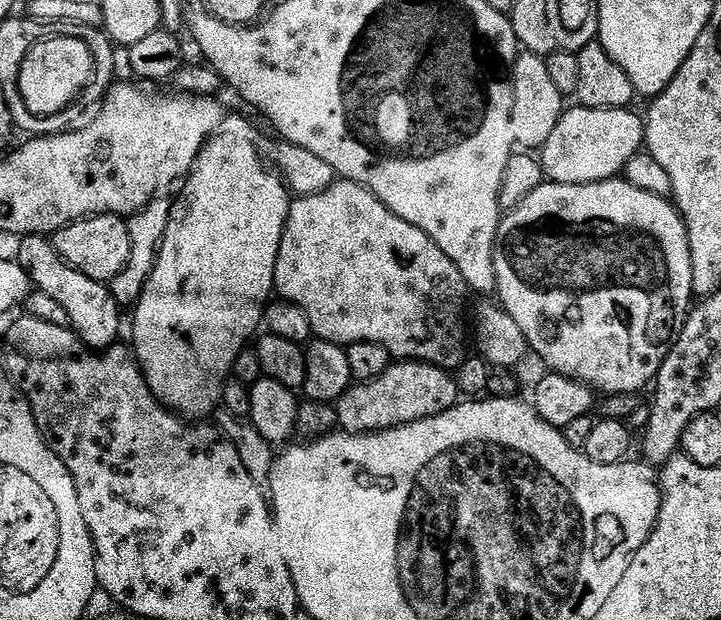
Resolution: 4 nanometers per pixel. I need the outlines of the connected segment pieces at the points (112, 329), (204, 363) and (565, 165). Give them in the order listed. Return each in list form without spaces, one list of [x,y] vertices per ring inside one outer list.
[[[25,236],[19,244],[19,264],[28,270],[33,285],[39,291],[50,294],[50,298],[66,306],[66,314],[70,314],[72,331],[93,350],[107,350],[113,347],[119,341],[116,339],[120,336],[122,308],[113,298],[109,285],[94,278],[86,278],[86,274],[66,264],[56,252],[51,239],[43,236]]]
[[[229,123],[221,128],[219,132],[215,132],[206,141],[203,152],[196,159],[196,165],[192,167],[190,175],[183,181],[182,187],[184,189],[181,190],[180,197],[175,197],[168,229],[164,235],[164,241],[160,244],[160,253],[156,255],[156,265],[142,290],[140,301],[134,305],[136,317],[132,320],[132,336],[136,339],[134,355],[140,362],[140,368],[144,371],[144,377],[153,394],[160,399],[165,408],[172,409],[173,412],[184,418],[193,416],[191,419],[196,422],[203,421],[208,418],[208,415],[216,407],[218,409],[221,407],[224,399],[224,389],[230,380],[228,375],[231,374],[232,367],[236,364],[236,359],[243,354],[244,347],[248,344],[248,339],[252,335],[255,337],[261,331],[264,322],[264,310],[274,296],[276,263],[280,257],[282,238],[288,225],[288,215],[292,209],[293,201],[288,185],[271,167],[268,169],[264,165],[264,160],[260,157],[260,148],[256,145],[256,136],[252,133],[251,126],[248,124],[231,124]]]
[[[569,107],[542,149],[545,177],[554,184],[593,184],[615,180],[645,147],[645,117],[626,108]]]

